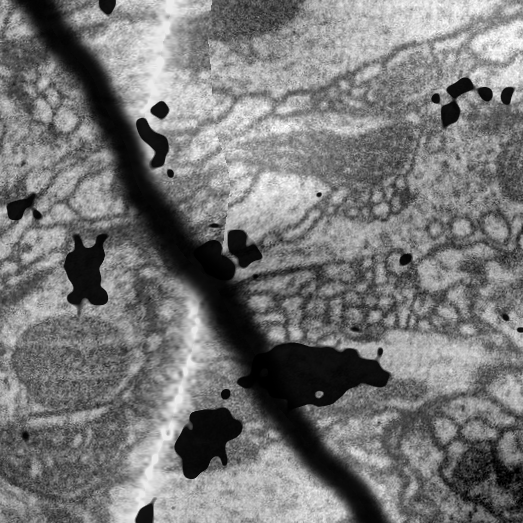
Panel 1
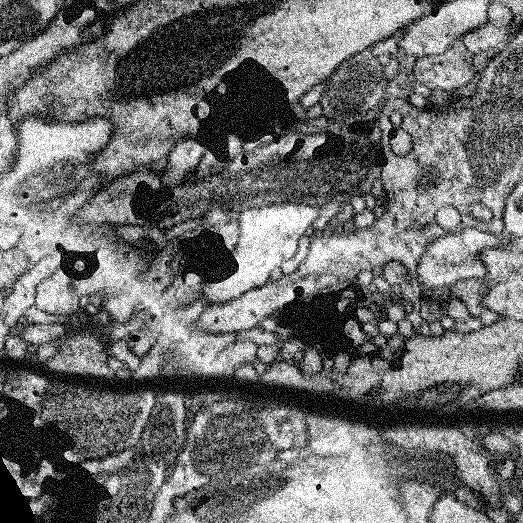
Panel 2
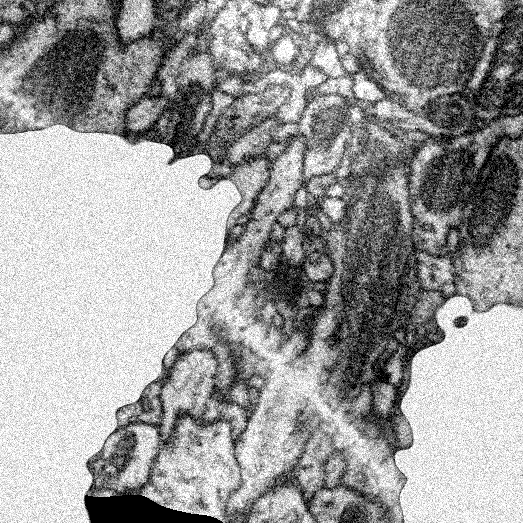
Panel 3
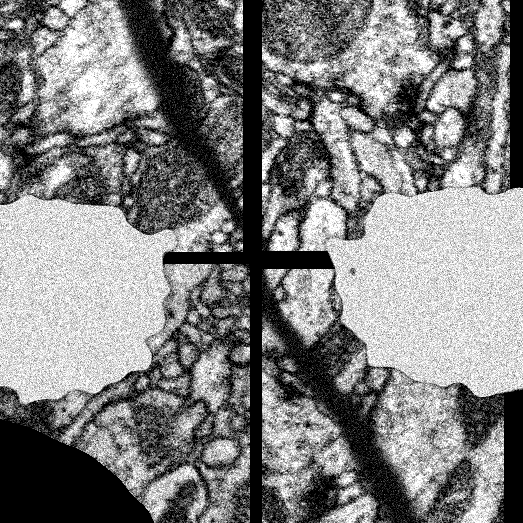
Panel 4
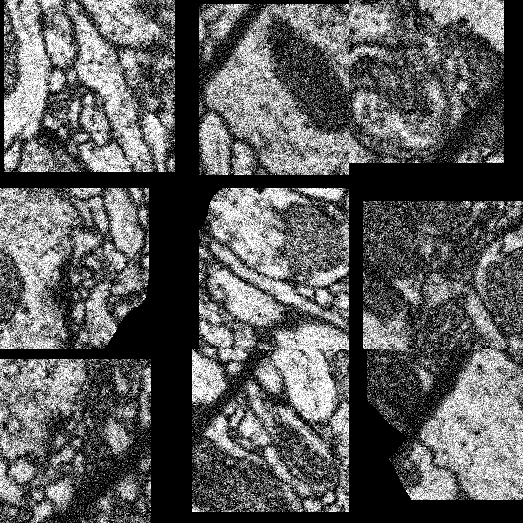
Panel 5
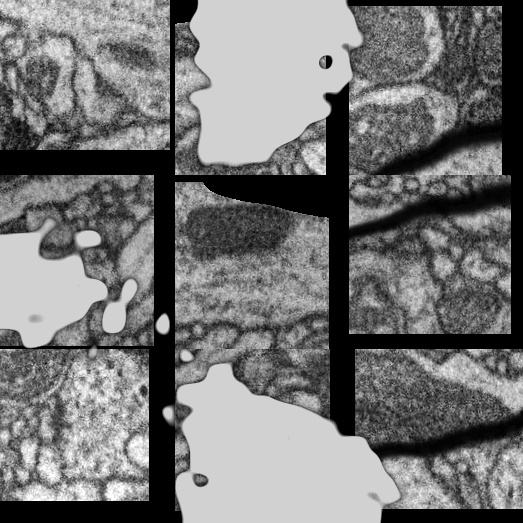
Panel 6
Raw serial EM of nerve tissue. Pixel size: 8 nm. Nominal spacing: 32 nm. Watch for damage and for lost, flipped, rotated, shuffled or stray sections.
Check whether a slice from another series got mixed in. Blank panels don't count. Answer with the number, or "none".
none

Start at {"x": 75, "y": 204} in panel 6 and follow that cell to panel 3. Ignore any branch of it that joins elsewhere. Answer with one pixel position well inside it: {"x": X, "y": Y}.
{"x": 262, "y": 18}

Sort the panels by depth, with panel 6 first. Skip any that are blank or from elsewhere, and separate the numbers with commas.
6, 5, 4, 1, 2, 3

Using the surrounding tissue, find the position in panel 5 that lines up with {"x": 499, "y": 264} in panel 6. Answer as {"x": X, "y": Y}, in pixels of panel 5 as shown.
{"x": 203, "y": 314}

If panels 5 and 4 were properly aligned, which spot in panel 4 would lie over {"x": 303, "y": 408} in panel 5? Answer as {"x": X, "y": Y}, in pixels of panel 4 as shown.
{"x": 310, "y": 209}

